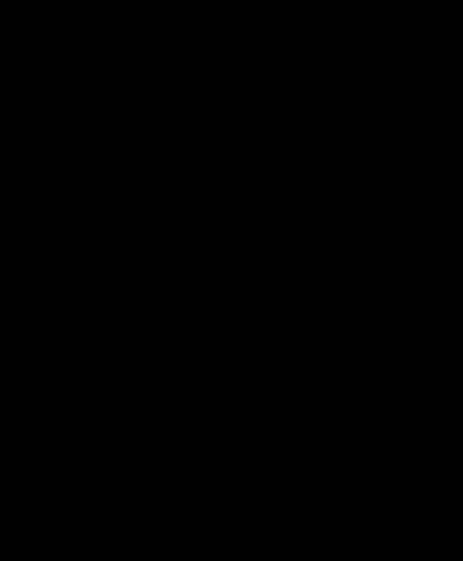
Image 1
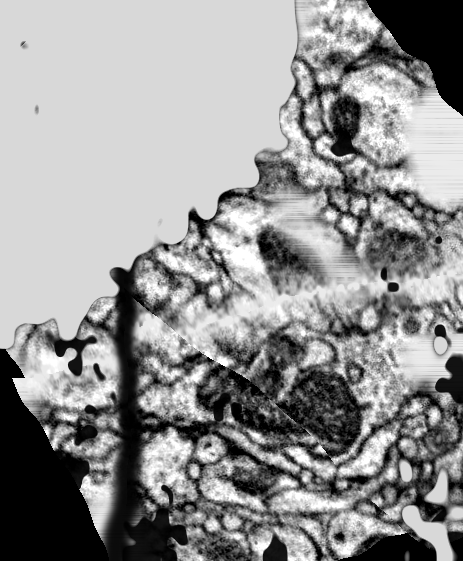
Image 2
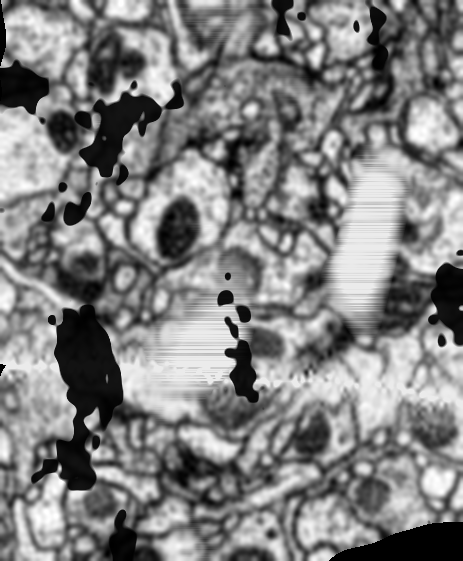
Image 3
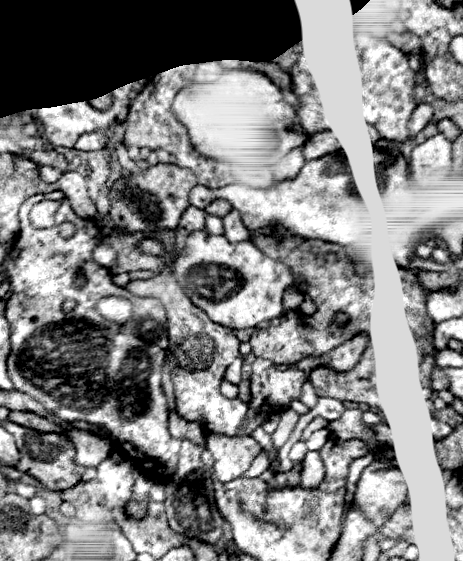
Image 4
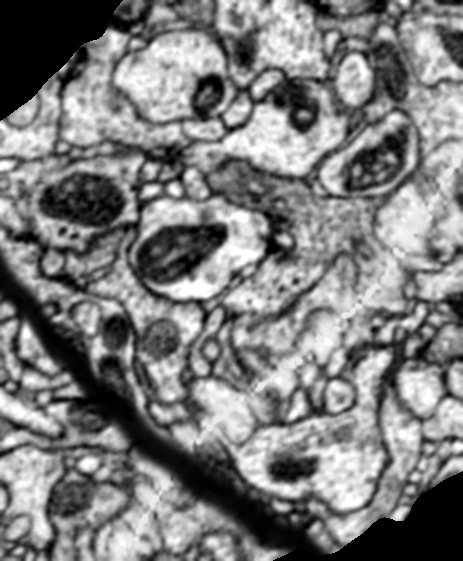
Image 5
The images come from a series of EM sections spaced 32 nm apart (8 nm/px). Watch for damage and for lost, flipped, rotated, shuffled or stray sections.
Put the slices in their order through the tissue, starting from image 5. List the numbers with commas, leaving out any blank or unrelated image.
5, 2, 4, 3

